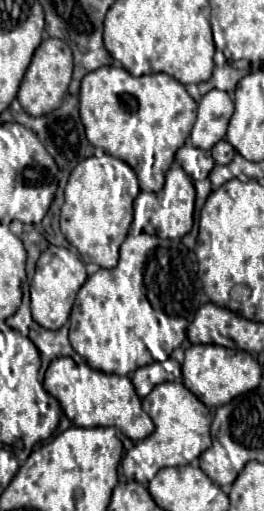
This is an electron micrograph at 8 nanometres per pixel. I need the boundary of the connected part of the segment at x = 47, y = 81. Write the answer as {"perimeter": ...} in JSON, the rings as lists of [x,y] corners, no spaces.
{"perimeter":[[[46,38],[34,52],[34,58],[24,74],[24,80],[18,90],[18,100],[22,108],[32,116],[44,116],[56,110],[62,104],[62,98],[68,90],[72,78],[72,50],[66,42],[58,38]]]}

